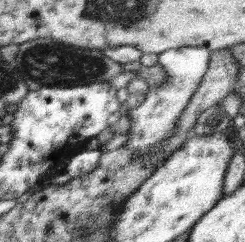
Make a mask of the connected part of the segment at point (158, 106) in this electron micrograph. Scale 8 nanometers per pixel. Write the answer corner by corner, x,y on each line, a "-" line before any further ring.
193,46
172,49
160,54
158,63
167,70
168,82
159,87
152,86
146,95
146,100
129,110
132,122
129,129
130,140
126,143
126,147
131,147
133,152
141,152
143,156
149,156
161,146
161,143
174,137
181,116
204,83
208,66
211,65
211,51
206,47

